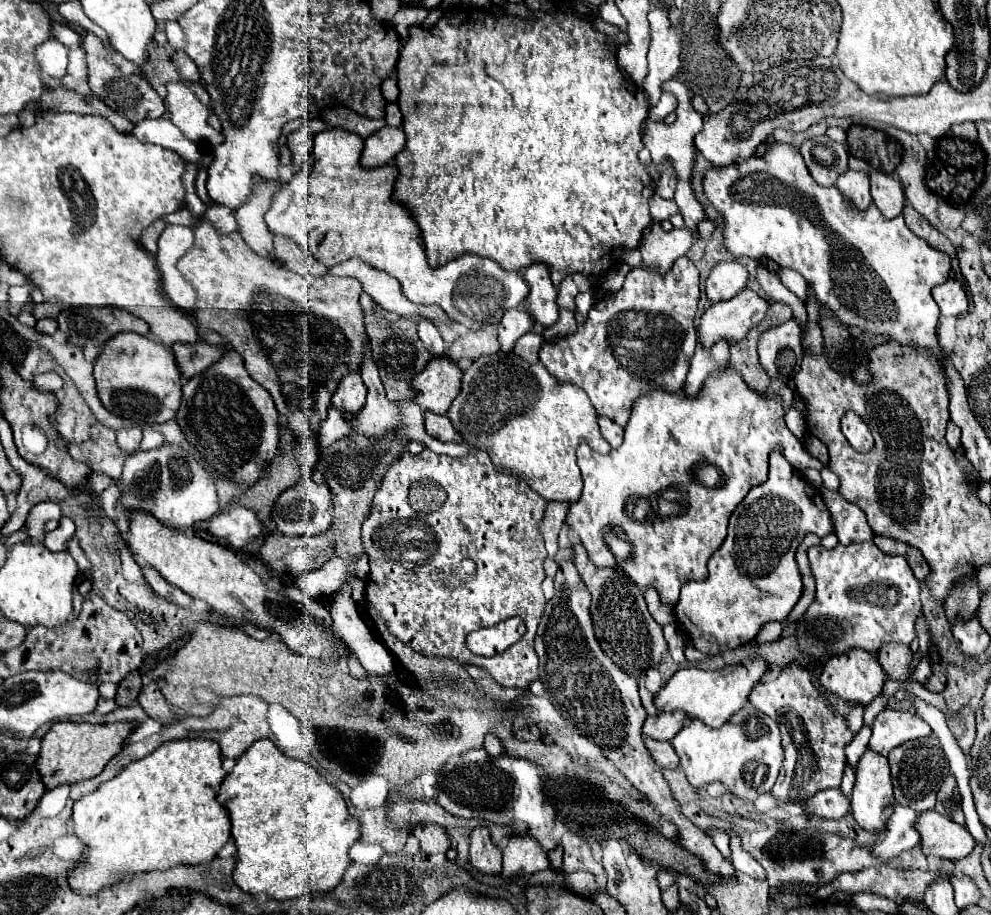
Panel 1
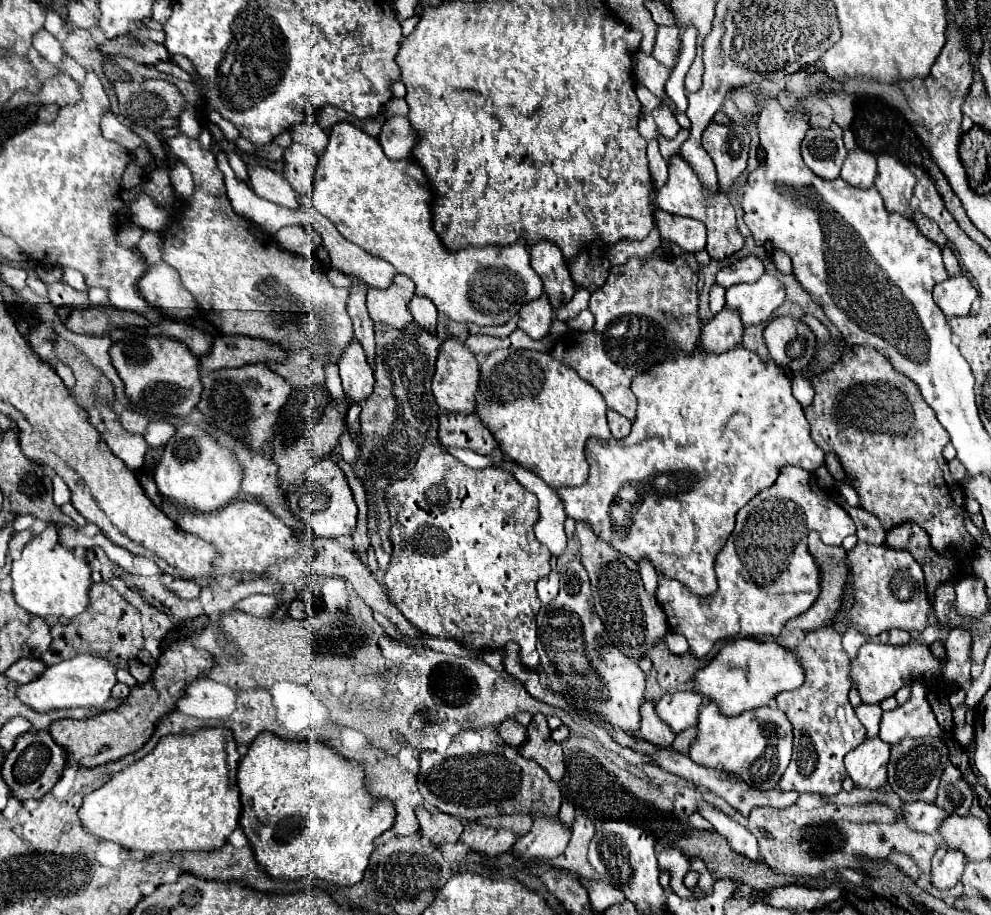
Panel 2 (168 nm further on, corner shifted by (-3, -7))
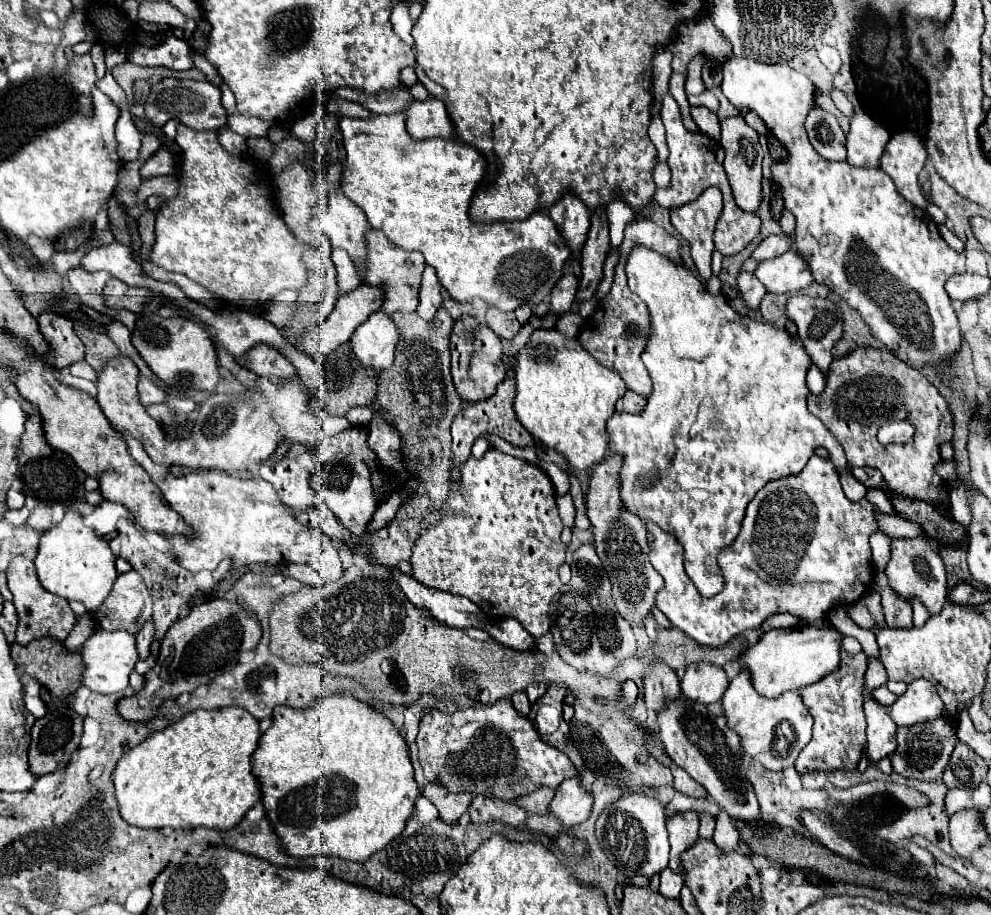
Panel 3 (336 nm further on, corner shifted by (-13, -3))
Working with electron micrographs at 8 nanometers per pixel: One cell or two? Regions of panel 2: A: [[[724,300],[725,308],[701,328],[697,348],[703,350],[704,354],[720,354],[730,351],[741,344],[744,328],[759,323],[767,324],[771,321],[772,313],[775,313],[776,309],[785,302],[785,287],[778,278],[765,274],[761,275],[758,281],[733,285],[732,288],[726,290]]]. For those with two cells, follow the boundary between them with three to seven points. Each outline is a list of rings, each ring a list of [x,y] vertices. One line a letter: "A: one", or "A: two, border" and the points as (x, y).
A: two, border (725, 308), (734, 311), (744, 327)

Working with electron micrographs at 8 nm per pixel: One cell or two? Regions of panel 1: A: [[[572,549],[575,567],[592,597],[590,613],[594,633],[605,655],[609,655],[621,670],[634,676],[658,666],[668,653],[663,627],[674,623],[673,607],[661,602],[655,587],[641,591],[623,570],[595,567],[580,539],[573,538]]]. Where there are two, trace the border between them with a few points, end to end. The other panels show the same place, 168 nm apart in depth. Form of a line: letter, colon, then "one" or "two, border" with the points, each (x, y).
A: two, border (644, 591), (643, 597), (647, 609), (662, 627)

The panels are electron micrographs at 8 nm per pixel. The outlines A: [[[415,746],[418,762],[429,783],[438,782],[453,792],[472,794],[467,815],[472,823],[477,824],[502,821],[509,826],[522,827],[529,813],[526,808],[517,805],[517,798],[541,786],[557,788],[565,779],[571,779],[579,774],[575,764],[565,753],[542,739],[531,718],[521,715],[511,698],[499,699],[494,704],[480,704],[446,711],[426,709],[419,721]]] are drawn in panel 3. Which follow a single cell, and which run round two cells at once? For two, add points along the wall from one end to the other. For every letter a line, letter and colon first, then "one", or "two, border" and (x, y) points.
A: two, border (473, 796), (481, 792), (506, 800), (515, 800)

